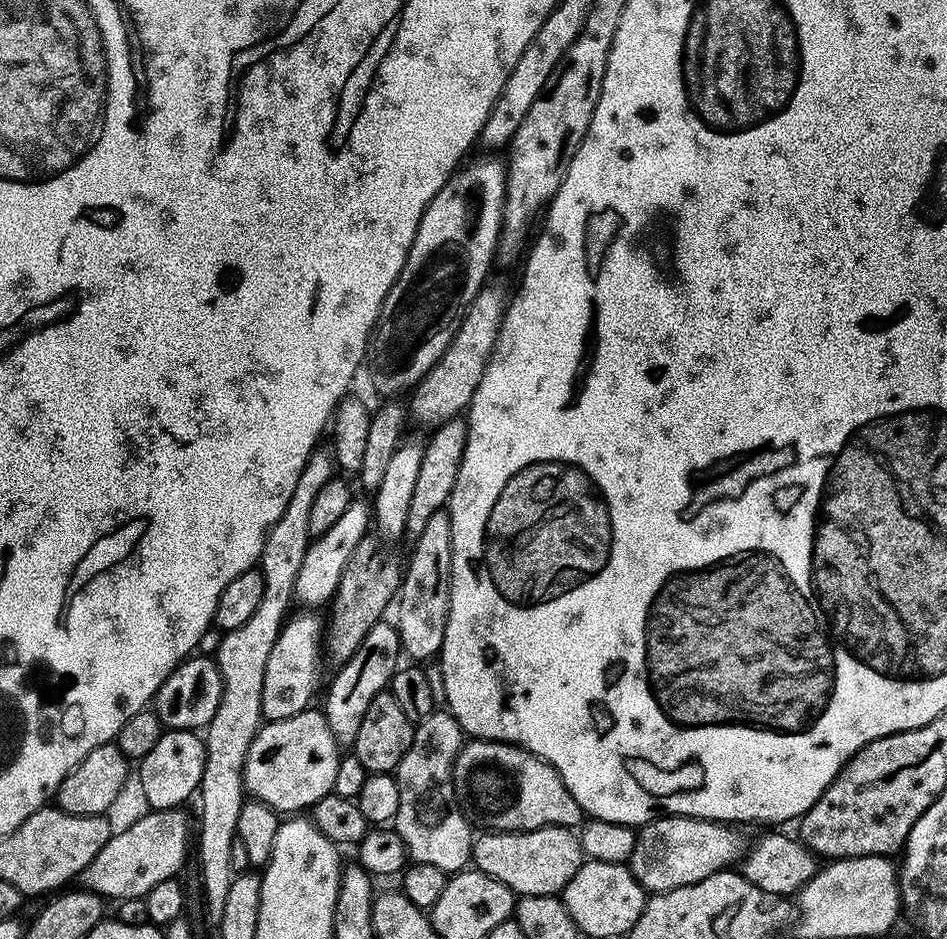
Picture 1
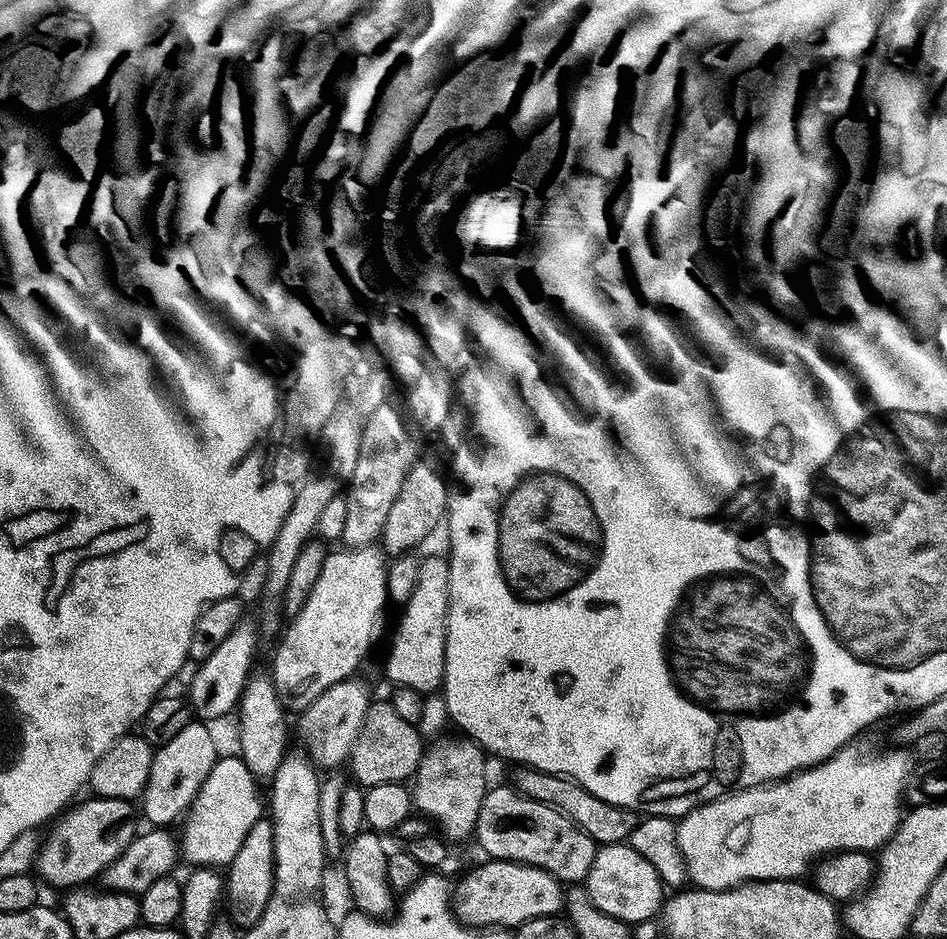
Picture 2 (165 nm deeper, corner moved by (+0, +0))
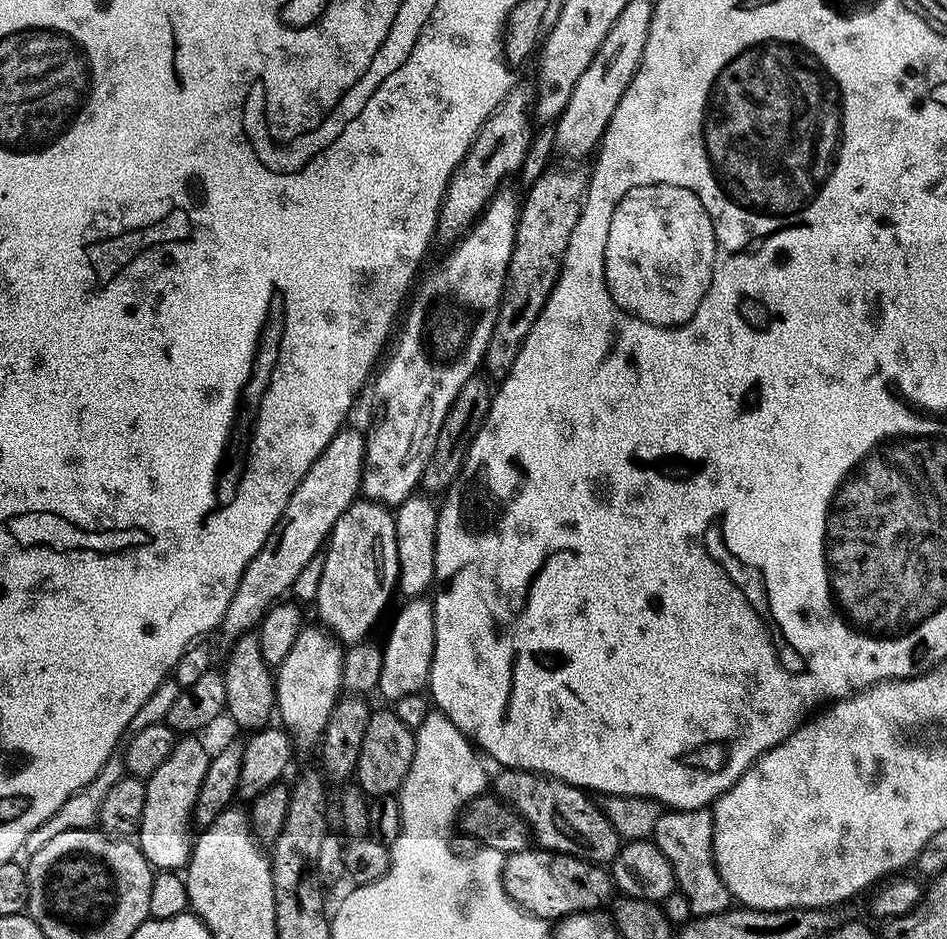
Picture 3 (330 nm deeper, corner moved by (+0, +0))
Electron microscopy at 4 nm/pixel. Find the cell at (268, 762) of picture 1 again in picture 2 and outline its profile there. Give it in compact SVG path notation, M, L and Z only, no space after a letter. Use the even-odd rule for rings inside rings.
M349 678L318 694L318 698L314 698L314 702L310 702L310 706L299 713L300 740L305 748L303 751L317 769L339 769L339 764L343 760L345 763L351 757L352 747L358 738L358 730L362 726L362 718L369 703L367 690L356 681L356 678Z

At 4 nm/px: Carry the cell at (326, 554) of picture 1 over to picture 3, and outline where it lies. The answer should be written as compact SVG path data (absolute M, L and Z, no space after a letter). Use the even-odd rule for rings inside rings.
M508 186L501 187L480 213L476 223L445 251L448 253L445 254L444 261L437 268L423 273L424 278L422 276L415 285L407 301L402 323L391 345L392 353L390 348L387 353L388 361L387 356L383 361L384 369L382 364L374 376L376 404L380 407L380 413L377 414L372 429L367 429L366 432L364 477L360 480L360 487L363 495L376 504L401 504L406 497L413 495L420 488L426 462L430 462L430 454L434 454L434 442L438 442L438 430L442 430L442 422L452 408L454 398L458 398L458 390L462 390L463 384L469 378L477 375L478 369L484 363L484 351L494 330L502 286L514 246L521 203L521 197L515 196ZM428 288L454 288L454 294L460 300L476 306L486 306L486 316L476 326L474 338L470 340L466 354L460 362L452 366L432 366L420 354L418 334L426 302L426 296L422 294L430 294Z

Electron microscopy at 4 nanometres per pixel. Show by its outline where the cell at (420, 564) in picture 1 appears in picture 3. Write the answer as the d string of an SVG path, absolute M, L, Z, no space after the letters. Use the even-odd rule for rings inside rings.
M412 598L408 604L392 620L392 629L388 632L388 641L383 641L384 657L382 658L382 672L380 674L379 695L384 695L388 702L394 702L398 698L406 698L406 694L424 692L428 686L428 675L434 658L434 646L436 645L436 617L434 604L428 598Z

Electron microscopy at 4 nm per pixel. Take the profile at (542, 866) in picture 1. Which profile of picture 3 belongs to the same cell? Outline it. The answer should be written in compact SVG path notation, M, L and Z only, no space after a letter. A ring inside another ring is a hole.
M506 768L497 771L497 773L497 776L494 776L494 784L496 780L495 795L511 804L515 812L528 823L531 839L539 847L549 852L567 852L570 856L587 858L593 864L601 866L611 865L612 861L616 859L622 847L620 835L616 833L614 826L610 826L603 807L597 801L595 804L591 800L593 797L585 789L577 788L575 784L567 784L565 780L559 780L556 776L546 776L543 772L527 772L521 768Z

